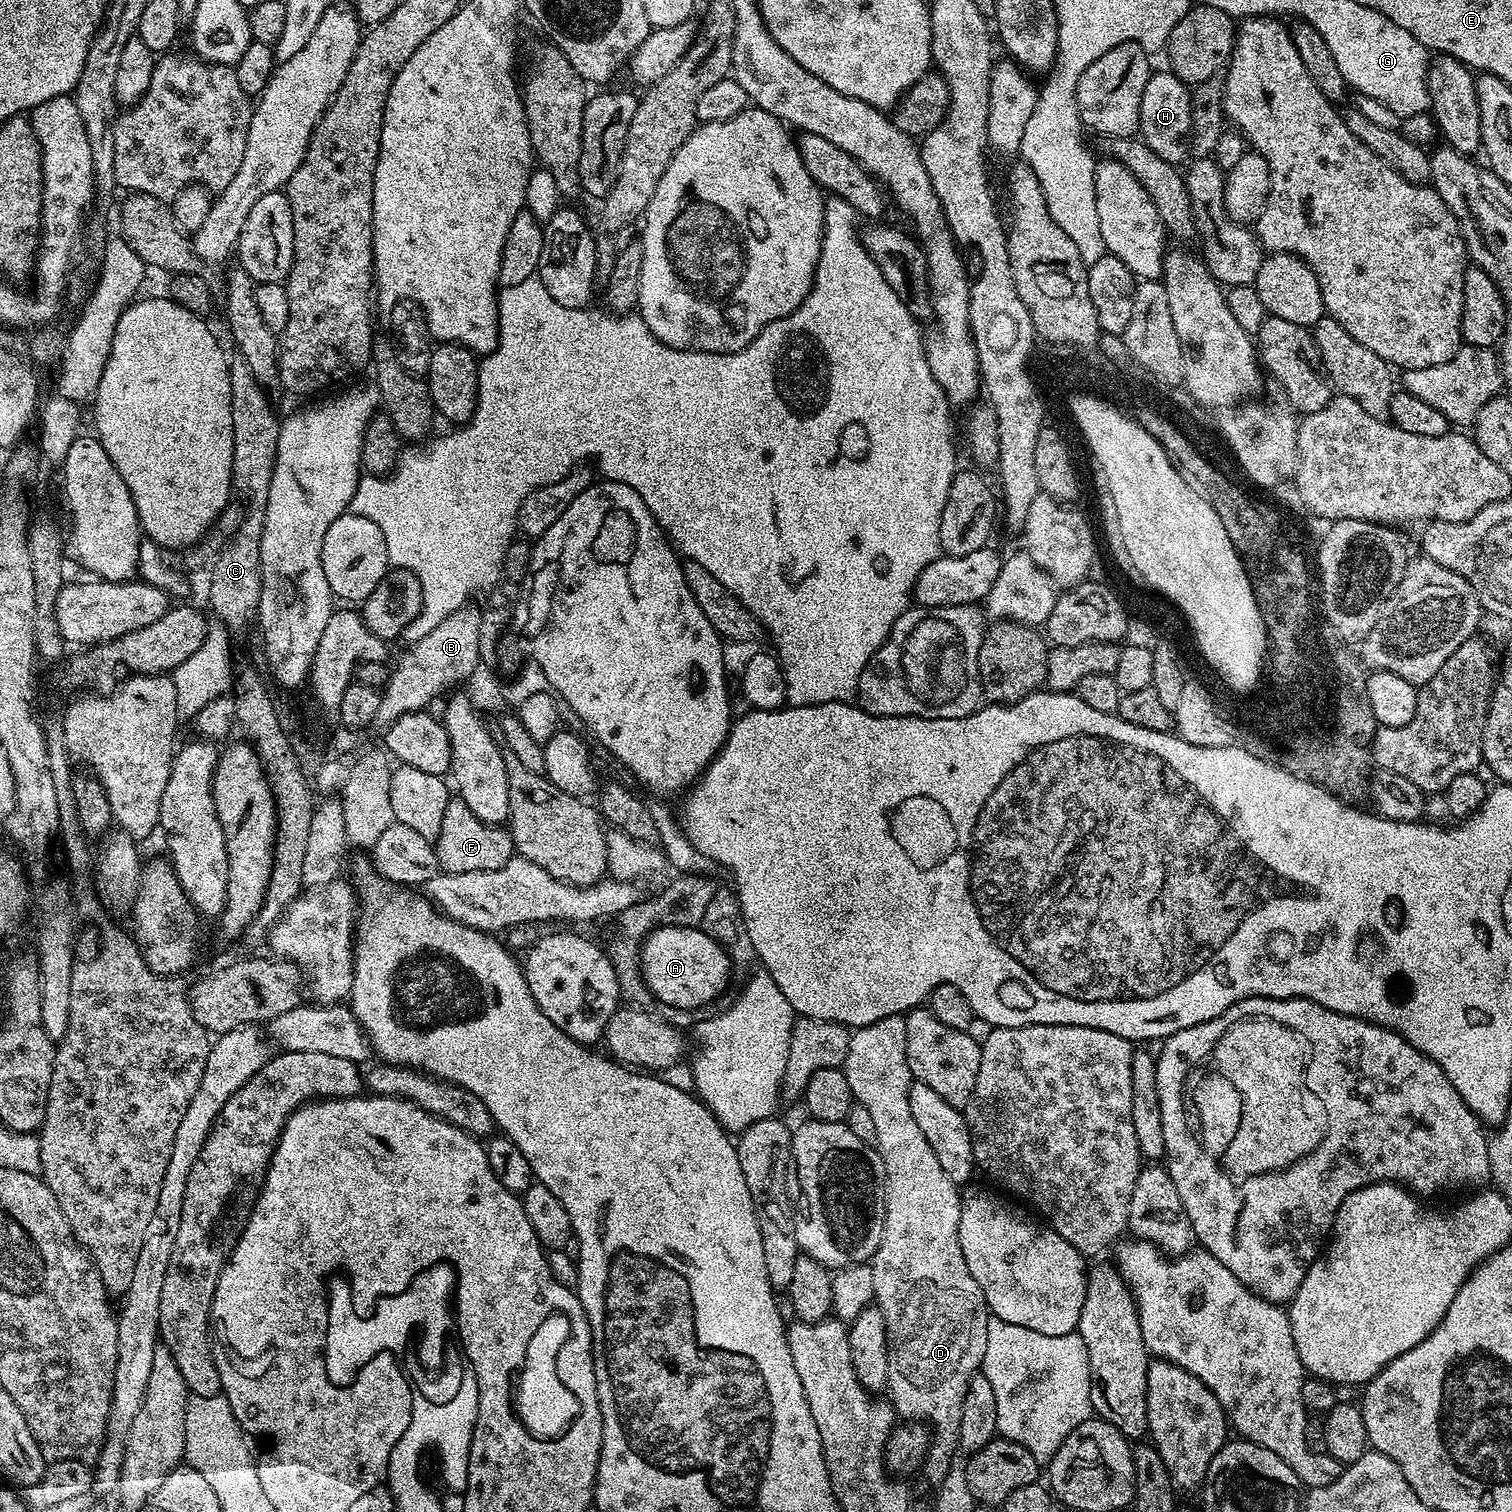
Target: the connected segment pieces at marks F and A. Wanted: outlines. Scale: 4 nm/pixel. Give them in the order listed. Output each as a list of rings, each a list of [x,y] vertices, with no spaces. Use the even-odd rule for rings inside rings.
[[[450,798],[446,802],[446,815],[442,818],[442,830],[434,842],[436,857],[441,869],[454,874],[470,874],[474,870],[498,870],[510,862],[516,852],[512,834],[507,827],[487,824],[466,806],[459,798]]]
[[[661,924],[648,933],[638,948],[640,975],[657,1001],[671,1008],[707,1009],[711,1000],[724,992],[732,976],[732,964],[728,960],[725,945],[710,938],[700,928],[683,928],[673,924]]]

